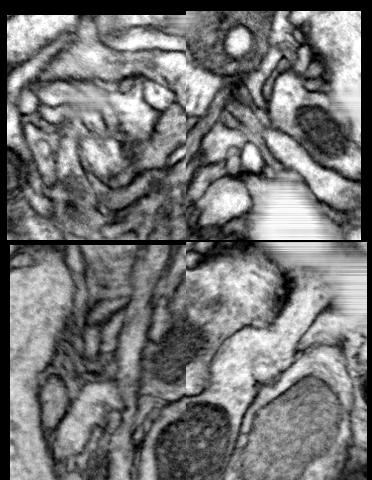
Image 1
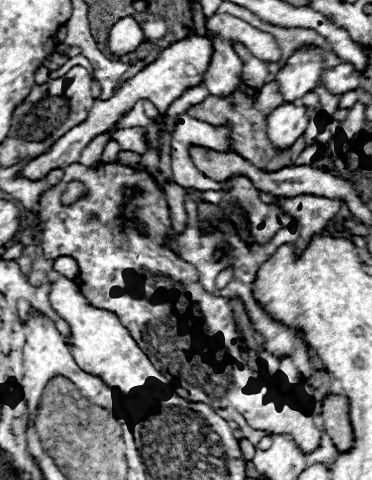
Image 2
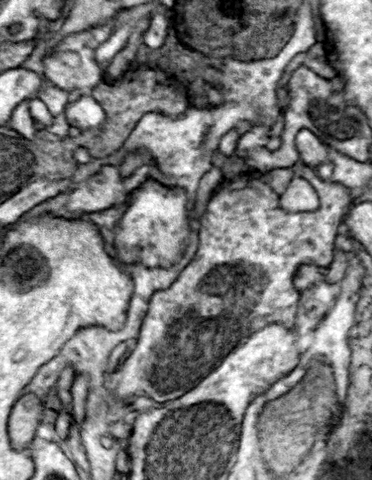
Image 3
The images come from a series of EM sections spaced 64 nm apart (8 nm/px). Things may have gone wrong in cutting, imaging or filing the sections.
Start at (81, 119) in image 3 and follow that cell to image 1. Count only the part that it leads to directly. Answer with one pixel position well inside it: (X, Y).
(105, 158)

